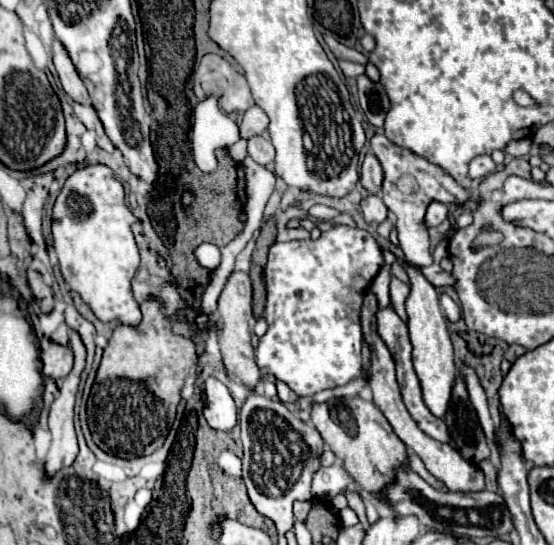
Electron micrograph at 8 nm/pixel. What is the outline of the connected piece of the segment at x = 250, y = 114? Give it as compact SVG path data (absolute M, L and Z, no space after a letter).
M249 107L245 113L243 113L243 119L241 119L241 139L251 139L255 135L261 135L265 132L269 125L269 117L265 115L265 111L261 107Z

